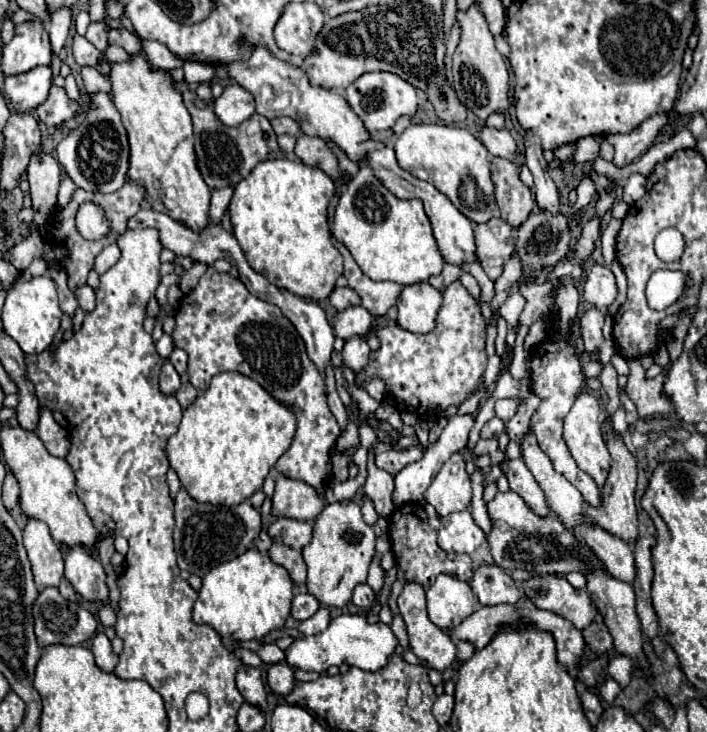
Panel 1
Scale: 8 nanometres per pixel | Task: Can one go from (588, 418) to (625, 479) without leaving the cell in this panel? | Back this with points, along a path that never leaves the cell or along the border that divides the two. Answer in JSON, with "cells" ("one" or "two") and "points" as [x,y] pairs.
{"cells":"two","points":[[600,489],[603,489],[611,469],[611,455],[606,445],[607,440]]}

